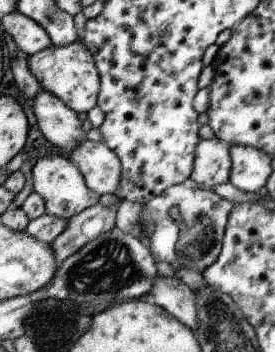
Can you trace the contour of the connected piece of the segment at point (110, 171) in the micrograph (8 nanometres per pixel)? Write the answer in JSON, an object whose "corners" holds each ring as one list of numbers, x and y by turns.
{"corners":[[85,137,66,155,79,167,86,185,93,192,99,196,118,192,122,164,115,151,104,142,91,141]]}

